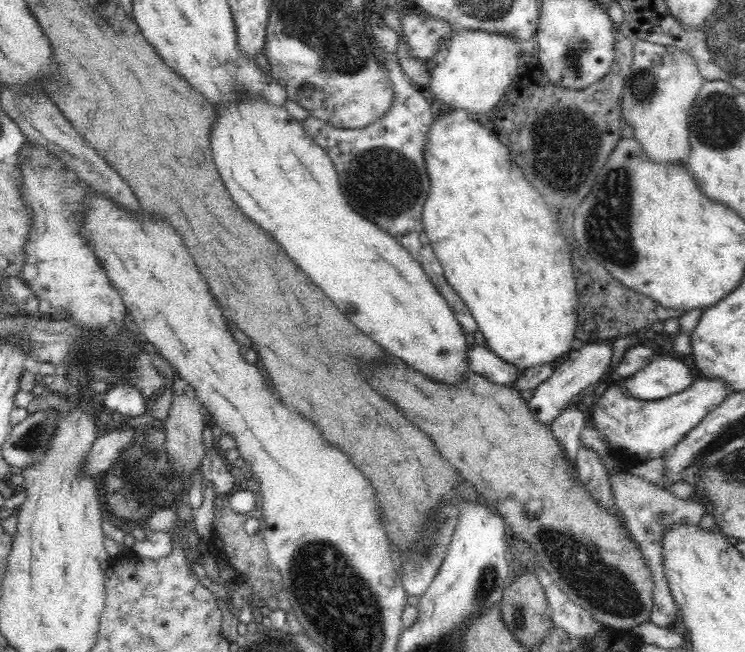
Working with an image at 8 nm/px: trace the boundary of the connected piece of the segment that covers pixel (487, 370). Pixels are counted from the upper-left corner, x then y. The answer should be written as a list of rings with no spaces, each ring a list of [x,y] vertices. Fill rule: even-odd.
[[[473,345],[467,348],[468,368],[480,376],[499,385],[512,386],[524,370],[520,370],[502,360],[496,353],[484,345]]]

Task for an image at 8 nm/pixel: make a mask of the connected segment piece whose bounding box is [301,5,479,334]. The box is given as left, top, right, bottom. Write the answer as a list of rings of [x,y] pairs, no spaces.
[[[380,5],[372,8],[368,14],[367,29],[370,38],[373,45],[382,50],[382,66],[388,70],[386,74],[395,92],[390,110],[377,122],[361,129],[336,128],[327,121],[312,116],[306,117],[301,125],[304,132],[331,157],[344,193],[347,193],[347,198],[355,206],[355,211],[377,224],[420,263],[463,331],[474,334],[479,330],[476,321],[462,302],[461,296],[456,294],[445,279],[441,262],[436,258],[423,227],[422,210],[430,192],[430,177],[424,163],[424,144],[432,126],[433,103],[423,90],[410,83],[410,78],[401,70],[397,55],[398,34],[383,23]]]

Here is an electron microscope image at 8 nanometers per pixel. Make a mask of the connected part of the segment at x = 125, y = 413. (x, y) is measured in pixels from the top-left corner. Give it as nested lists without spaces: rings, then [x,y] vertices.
[[[133,386],[110,387],[103,398],[108,414],[120,413],[124,418],[136,419],[148,413],[142,393]]]

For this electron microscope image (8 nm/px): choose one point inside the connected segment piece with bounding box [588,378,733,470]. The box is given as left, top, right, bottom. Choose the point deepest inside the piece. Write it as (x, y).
(638, 430)

